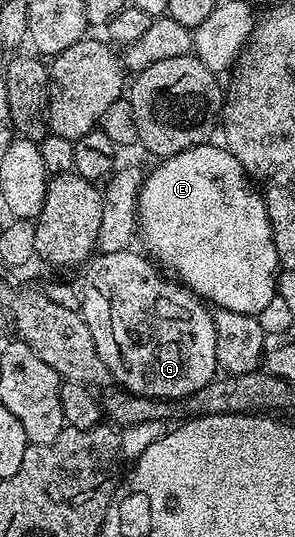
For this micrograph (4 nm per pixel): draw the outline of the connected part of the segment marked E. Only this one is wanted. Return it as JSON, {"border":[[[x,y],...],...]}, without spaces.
{"border":[[[206,142],[194,148],[183,150],[174,156],[164,157],[164,159],[158,163],[161,165],[159,165],[150,176],[148,173],[148,175],[142,179],[141,193],[137,195],[139,240],[145,243],[146,249],[144,248],[144,251],[148,253],[166,273],[176,277],[194,296],[200,298],[202,301],[208,302],[213,308],[226,308],[227,310],[235,310],[239,314],[258,317],[264,307],[277,296],[279,261],[277,251],[275,250],[273,227],[269,221],[269,215],[267,214],[265,197],[255,187],[254,181],[249,179],[248,174],[243,170],[243,166],[239,162],[239,158],[235,158],[235,154],[231,154],[228,148],[222,146],[220,143],[217,143],[218,145],[213,143],[214,142]]]}

